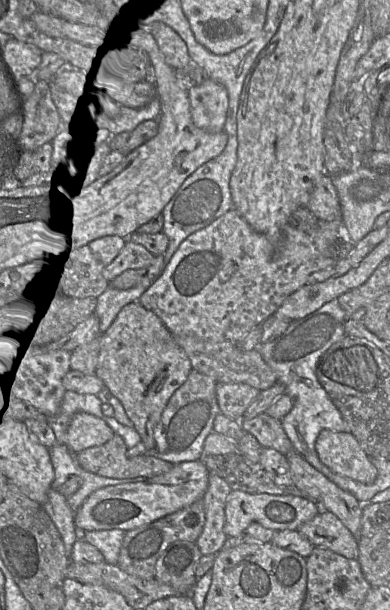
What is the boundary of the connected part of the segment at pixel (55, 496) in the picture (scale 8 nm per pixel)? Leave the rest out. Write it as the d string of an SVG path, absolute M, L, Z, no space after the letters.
M50 489L44 509L52 519L63 540L66 556L71 562L73 545L78 538L75 533L74 511L68 506L67 498L58 490Z

